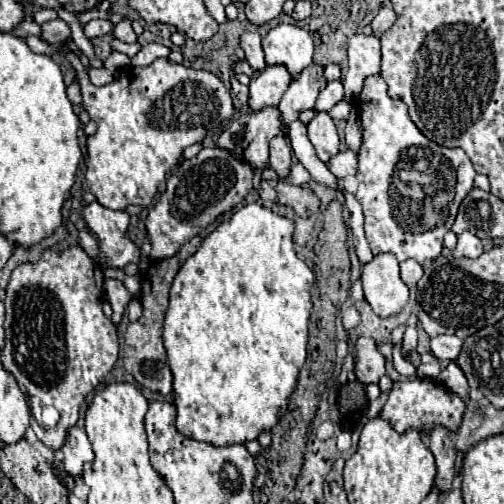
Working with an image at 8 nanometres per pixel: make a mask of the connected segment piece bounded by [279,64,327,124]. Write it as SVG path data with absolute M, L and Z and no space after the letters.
M311 64L295 78L289 86L289 90L283 94L279 102L281 118L285 124L291 124L293 120L299 118L303 110L315 110L315 102L319 92L327 86L327 78L323 72L323 66Z

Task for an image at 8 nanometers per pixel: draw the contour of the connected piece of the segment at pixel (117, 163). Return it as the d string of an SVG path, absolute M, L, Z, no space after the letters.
M61 44L51 46L71 62L81 86L83 108L97 124L95 136L87 138L85 178L97 202L111 210L125 210L129 204L149 206L167 170L181 160L183 150L211 136L211 94L213 106L217 106L215 124L227 124L237 112L229 90L213 72L191 70L159 58L147 68L123 68L111 84L97 88L89 80L89 70L73 52L67 52Z

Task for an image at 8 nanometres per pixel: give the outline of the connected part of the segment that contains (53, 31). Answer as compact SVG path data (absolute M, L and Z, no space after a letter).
M61 18L51 20L51 22L45 22L41 28L43 28L43 36L41 38L45 42L65 42L65 40L71 38L71 28Z

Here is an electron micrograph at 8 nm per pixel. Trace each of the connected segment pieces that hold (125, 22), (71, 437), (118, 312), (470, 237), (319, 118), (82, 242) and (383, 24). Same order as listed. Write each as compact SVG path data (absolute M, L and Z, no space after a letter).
M123 18L123 20L113 28L113 34L115 34L115 38L121 40L121 42L129 42L129 44L135 42L135 32L133 32L133 28L131 28L131 20L129 20L129 18Z
M73 426L67 432L67 438L65 438L61 452L65 456L65 460L63 460L65 472L71 474L71 476L79 476L83 472L83 464L93 458L91 442L87 440L85 430L79 428L79 426Z
M105 278L105 296L107 300L111 302L111 308L113 308L113 322L119 324L121 316L123 316L123 310L127 308L129 304L129 292L127 288L123 286L121 280L115 280L115 278Z
M465 230L463 234L459 234L457 248L453 250L455 256L477 258L477 256L481 256L481 252L483 252L483 244L481 244L481 240L479 240L475 234L471 234L469 230Z
M315 112L315 118L307 124L307 132L321 162L327 162L339 152L339 138L329 112Z
M79 230L79 246L95 260L97 258L97 240L89 234L89 230Z
M383 4L381 10L377 12L377 16L375 16L373 22L371 22L373 34L375 34L375 36L381 36L393 22L395 22L395 12L393 12L393 8L391 8L389 4Z

